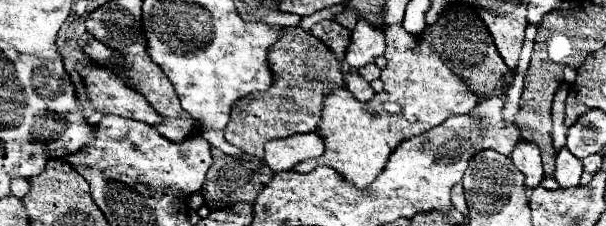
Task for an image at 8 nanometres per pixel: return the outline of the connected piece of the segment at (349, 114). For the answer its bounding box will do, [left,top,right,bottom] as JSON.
[296,24,476,188]

